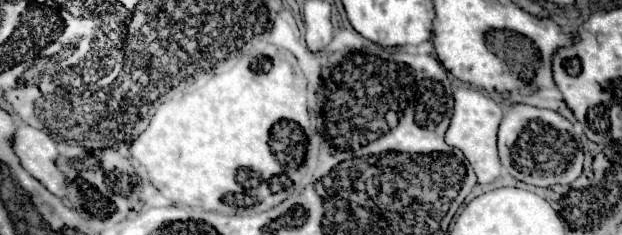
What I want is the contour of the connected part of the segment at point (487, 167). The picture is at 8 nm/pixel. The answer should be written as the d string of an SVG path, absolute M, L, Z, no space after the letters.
M472 87L454 89L454 115L446 131L446 143L464 153L464 157L470 161L470 165L478 175L478 183L482 185L498 179L502 171L502 165L498 161L498 151L496 151L496 131L500 119L502 119L502 107L494 99L486 97L484 93Z

